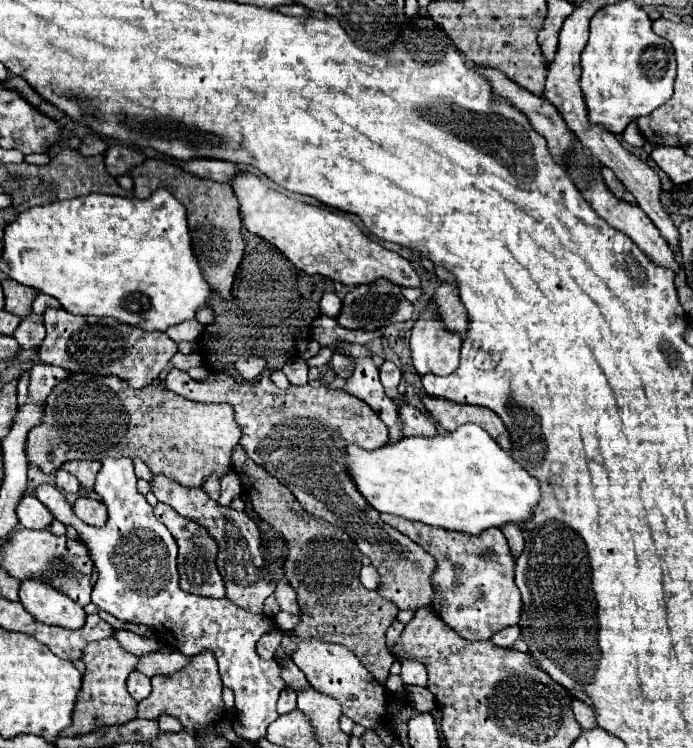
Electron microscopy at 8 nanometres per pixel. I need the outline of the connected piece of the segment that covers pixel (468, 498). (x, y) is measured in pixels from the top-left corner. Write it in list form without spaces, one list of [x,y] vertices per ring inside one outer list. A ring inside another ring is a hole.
[[[464,424],[456,432],[440,432],[432,438],[402,438],[396,444],[386,444],[372,452],[358,446],[348,446],[346,466],[348,472],[352,472],[360,494],[364,494],[370,506],[378,512],[388,512],[406,520],[416,520],[428,526],[464,534],[480,534],[488,528],[502,528],[504,524],[524,526],[532,520],[534,508],[542,496],[540,482],[528,474],[528,470],[520,466],[508,452],[504,452],[496,440],[488,436],[486,430],[476,424]]]

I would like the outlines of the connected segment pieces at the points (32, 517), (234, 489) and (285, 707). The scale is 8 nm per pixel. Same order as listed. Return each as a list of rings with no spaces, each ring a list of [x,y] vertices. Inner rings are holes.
[[[30,494],[20,500],[16,514],[20,518],[20,524],[24,528],[32,528],[32,530],[50,528],[54,522],[54,514],[36,496],[30,496]]]
[[[230,472],[228,476],[221,478],[220,486],[220,498],[218,498],[218,504],[220,504],[220,506],[228,506],[228,504],[232,502],[232,498],[234,498],[236,494],[240,494],[240,490],[242,490],[240,478],[238,478],[234,472]]]
[[[286,688],[280,692],[280,700],[278,700],[278,714],[284,714],[284,712],[292,712],[296,710],[296,692]]]

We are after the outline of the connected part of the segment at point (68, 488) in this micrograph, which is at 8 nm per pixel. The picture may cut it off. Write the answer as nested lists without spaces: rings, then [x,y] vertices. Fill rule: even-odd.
[[[56,470],[56,486],[60,488],[60,490],[64,490],[64,492],[78,492],[80,490],[80,484],[78,484],[78,480],[76,480],[76,476],[72,476],[72,474],[68,474],[66,470]]]

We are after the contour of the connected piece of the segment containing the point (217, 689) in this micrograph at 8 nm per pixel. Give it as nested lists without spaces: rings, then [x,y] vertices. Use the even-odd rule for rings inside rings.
[[[200,652],[190,660],[188,666],[184,666],[172,676],[154,678],[154,692],[146,700],[138,702],[138,718],[158,720],[162,714],[178,718],[184,730],[190,732],[216,726],[224,720],[226,706],[222,702],[222,680],[218,676],[218,666],[212,652]]]

